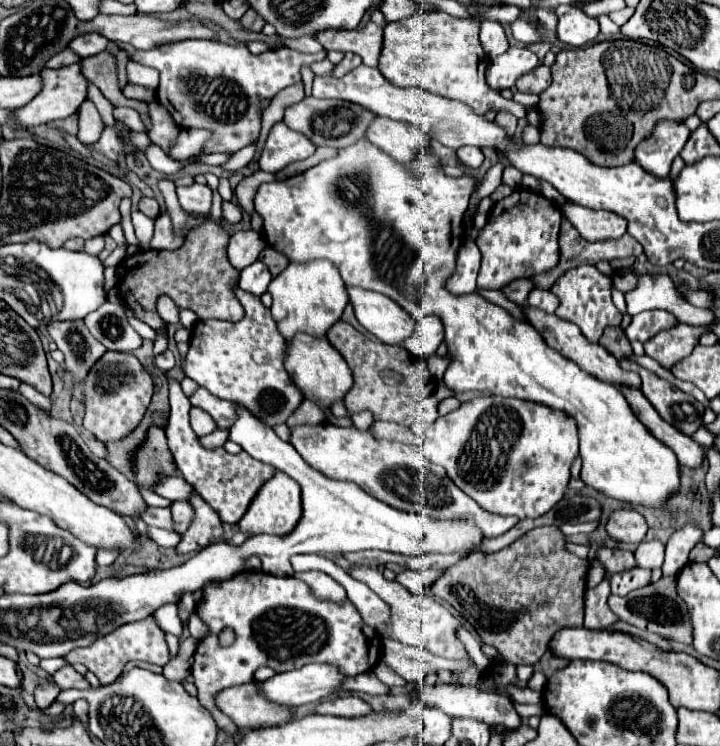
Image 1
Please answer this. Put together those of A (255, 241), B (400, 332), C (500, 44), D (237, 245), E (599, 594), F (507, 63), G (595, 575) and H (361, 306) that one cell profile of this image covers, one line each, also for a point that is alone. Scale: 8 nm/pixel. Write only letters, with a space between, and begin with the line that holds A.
A D
B H
C
E
F
G

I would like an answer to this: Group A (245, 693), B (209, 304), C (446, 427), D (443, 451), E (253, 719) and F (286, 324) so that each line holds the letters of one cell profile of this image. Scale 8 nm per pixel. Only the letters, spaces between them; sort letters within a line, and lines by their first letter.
A E
B
C D
F

